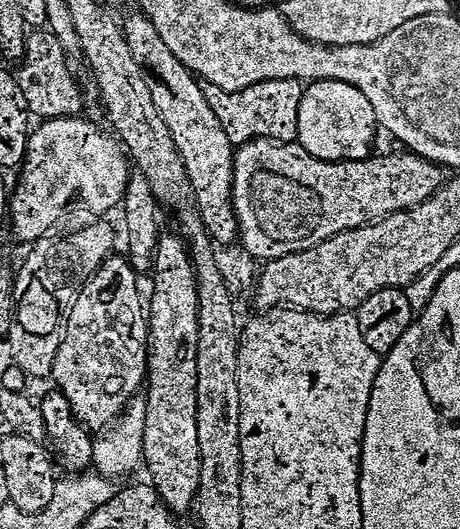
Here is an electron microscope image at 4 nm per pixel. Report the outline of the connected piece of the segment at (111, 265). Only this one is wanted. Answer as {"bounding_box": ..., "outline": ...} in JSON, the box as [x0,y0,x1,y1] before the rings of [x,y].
{"bounding_box":[51,258,148,433],"outline":[[[127,258],[107,259],[77,294],[60,339],[51,378],[56,379],[60,394],[70,401],[74,417],[93,433],[116,422],[128,402],[141,394],[148,377],[146,303],[140,300],[136,279],[138,273]]]}

